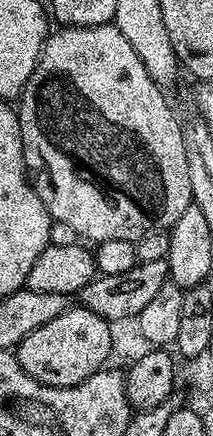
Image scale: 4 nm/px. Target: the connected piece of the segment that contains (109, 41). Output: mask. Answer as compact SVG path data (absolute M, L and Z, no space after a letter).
M115 23L82 26L81 28L60 26L45 40L44 49L40 51L40 57L34 66L34 74L30 74L24 91L18 97L20 141L24 151L24 167L32 189L38 194L42 206L46 206L48 215L53 220L73 228L81 241L101 244L110 238L122 238L135 242L151 232L170 230L174 226L174 222L178 222L178 218L182 218L182 213L194 202L182 120L181 117L178 118L172 113L167 98L160 92L163 92L161 85L154 83L148 76L146 66L142 66L142 58L138 58L138 54L134 54L134 46L130 46L130 42L126 42L126 37L116 29Z

